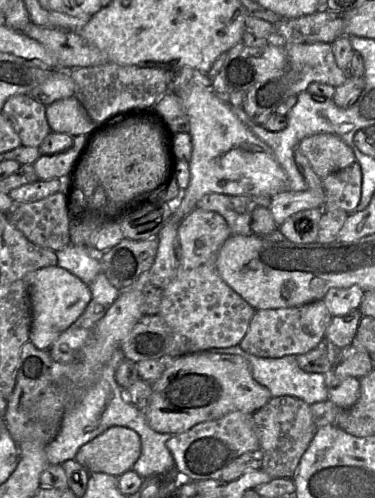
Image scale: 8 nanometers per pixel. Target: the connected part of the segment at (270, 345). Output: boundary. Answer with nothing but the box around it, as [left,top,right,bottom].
[239,300,332,358]

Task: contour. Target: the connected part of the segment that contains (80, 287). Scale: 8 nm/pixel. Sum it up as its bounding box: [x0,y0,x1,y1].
[25,265,91,350]

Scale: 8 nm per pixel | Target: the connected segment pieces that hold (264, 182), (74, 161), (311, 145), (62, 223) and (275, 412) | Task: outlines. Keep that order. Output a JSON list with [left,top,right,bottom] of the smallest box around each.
[[173,87,290,216],[33,136,88,181],[296,133,356,178],[7,192,71,252],[253,396,317,478]]

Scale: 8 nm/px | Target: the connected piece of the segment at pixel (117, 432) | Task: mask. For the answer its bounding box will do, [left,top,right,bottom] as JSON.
[74,426,141,477]

